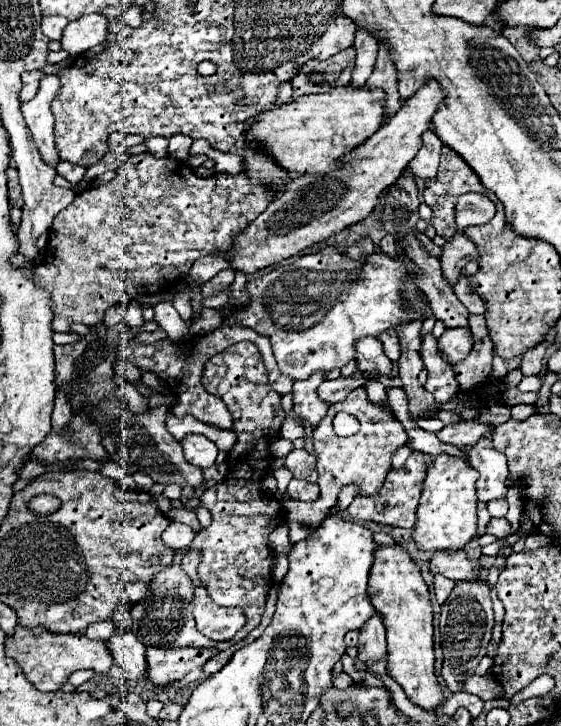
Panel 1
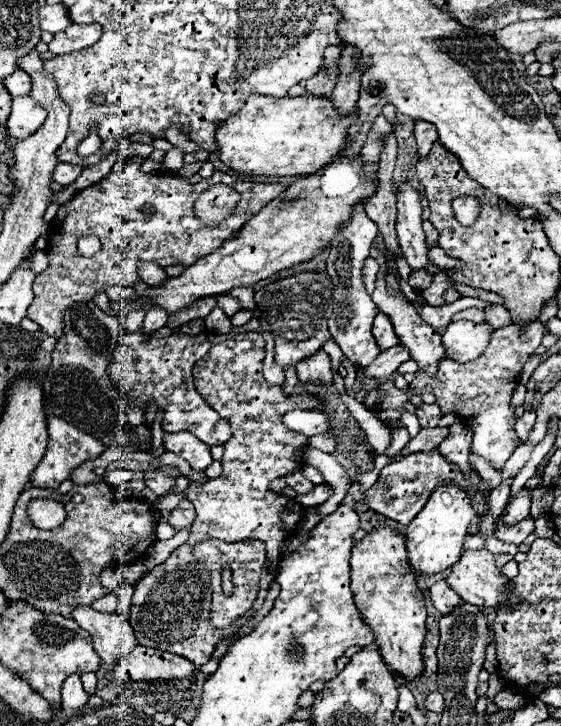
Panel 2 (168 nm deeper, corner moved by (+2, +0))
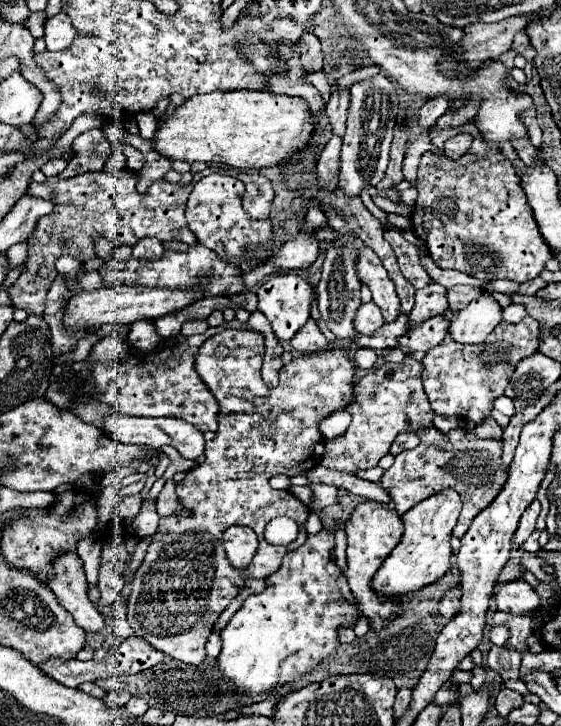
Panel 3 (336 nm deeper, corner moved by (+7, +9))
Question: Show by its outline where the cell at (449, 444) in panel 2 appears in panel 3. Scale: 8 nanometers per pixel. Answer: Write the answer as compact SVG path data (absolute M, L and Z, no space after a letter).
M436 415L436 417L434 417L434 425L436 425L440 431L448 433L448 431L452 431L452 429L462 427L462 421L460 421L458 417L440 417L440 415Z

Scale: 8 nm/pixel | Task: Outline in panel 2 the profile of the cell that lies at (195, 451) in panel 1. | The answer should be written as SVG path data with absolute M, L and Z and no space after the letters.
M189 432L165 434L163 446L167 450L179 454L181 458L185 458L193 470L205 470L213 462L209 446L205 446L201 440L197 440L197 436L189 434Z

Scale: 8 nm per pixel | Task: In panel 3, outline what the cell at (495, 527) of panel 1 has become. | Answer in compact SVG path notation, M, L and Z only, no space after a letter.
M534 499L532 505L530 505L530 507L524 511L524 515L520 517L520 525L518 525L516 535L514 535L514 543L516 543L516 545L522 545L522 543L534 533L538 515L540 515L540 501Z

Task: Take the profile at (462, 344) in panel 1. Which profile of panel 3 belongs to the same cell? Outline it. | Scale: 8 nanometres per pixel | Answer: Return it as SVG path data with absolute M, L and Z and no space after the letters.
M482 293L478 299L468 303L458 315L452 319L450 335L458 343L484 343L492 329L502 321L502 307L498 301Z

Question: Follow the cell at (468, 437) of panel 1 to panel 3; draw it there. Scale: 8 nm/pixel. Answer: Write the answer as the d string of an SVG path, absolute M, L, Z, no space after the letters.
M402 433L402 435L398 435L394 439L394 443L390 447L390 453L398 455L398 453L402 453L406 449L414 449L416 445L418 445L418 435L414 435L414 433Z

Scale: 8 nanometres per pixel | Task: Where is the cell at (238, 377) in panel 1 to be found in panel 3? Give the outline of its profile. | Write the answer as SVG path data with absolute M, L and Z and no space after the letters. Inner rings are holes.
M228 329L202 343L196 355L196 369L220 405L220 425L216 437L212 441L206 441L206 449L204 449L206 461L194 467L192 471L188 471L186 479L176 487L176 495L182 507L190 511L190 515L188 517L172 515L168 519L164 517L160 519L158 531L152 537L152 543L148 545L144 563L134 573L134 581L132 581L132 595L128 599L128 621L132 629L154 649L164 651L166 655L188 665L200 665L206 659L204 645L208 641L208 635L212 633L218 615L244 587L244 581L250 579L248 567L244 571L238 571L228 563L224 551L225 530L222 527L230 527L230 525L258 527L260 545L258 545L258 553L250 563L252 577L262 577L262 579L268 577L280 567L280 561L288 551L294 551L300 545L304 545L308 537L304 529L304 523L308 519L308 509L288 491L274 491L270 487L270 477L284 474L291 478L316 467L322 459L324 443L326 443L322 431L318 429L318 421L332 415L334 411L346 409L354 401L356 365L350 359L348 349L336 347L292 359L292 363L288 363L282 369L280 385L274 389L266 387L260 375L262 351L264 351L264 337L256 331ZM280 515L292 517L300 527L298 539L286 547L268 545L264 539L266 523Z

